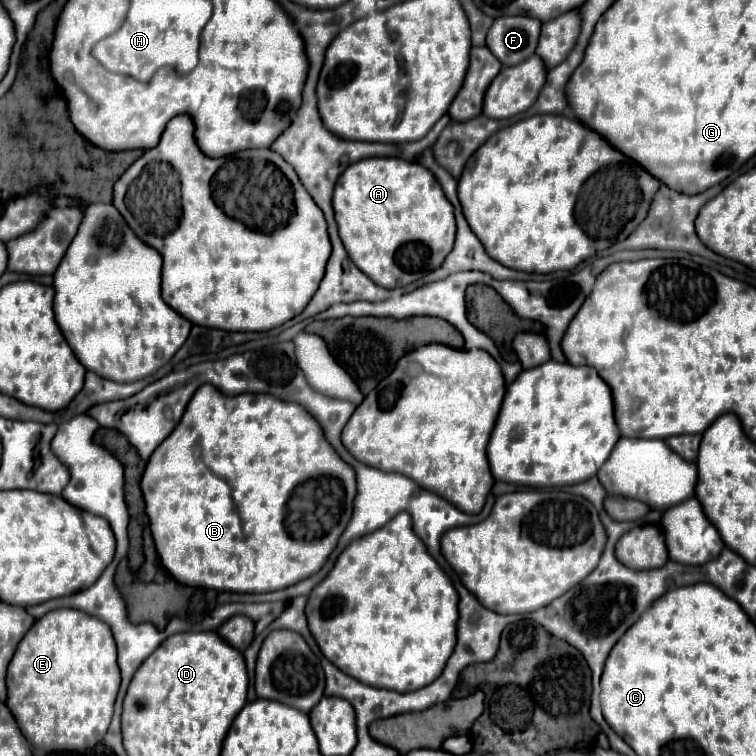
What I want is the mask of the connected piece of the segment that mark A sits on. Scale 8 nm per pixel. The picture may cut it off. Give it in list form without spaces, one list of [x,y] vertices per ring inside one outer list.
[[[379,157],[351,163],[335,183],[335,221],[351,261],[377,285],[393,289],[435,271],[453,249],[453,205],[421,163]]]

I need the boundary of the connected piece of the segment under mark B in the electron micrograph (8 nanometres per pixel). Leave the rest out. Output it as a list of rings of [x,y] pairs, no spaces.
[[[203,385],[195,391],[191,401],[187,403],[187,409],[179,425],[149,457],[149,463],[141,479],[141,489],[143,489],[143,499],[145,499],[145,513],[151,523],[149,527],[153,533],[155,549],[159,553],[161,565],[171,573],[175,581],[183,585],[207,587],[215,591],[263,593],[263,591],[277,591],[293,583],[299,583],[301,579],[311,577],[325,565],[329,553],[335,549],[337,539],[347,527],[353,513],[355,471],[333,451],[331,445],[327,445],[317,421],[301,405],[287,403],[265,393],[243,393],[243,395],[227,397],[221,391],[217,391],[213,385]]]

